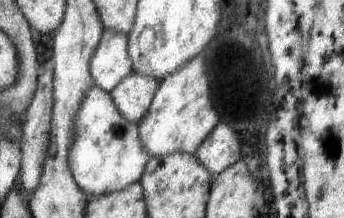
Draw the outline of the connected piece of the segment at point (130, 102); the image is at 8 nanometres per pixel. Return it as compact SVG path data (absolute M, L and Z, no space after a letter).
M133 72L122 79L109 95L118 113L130 123L138 124L145 117L159 83Z

